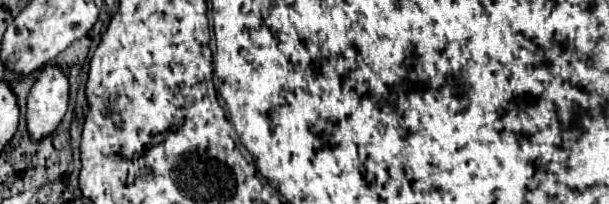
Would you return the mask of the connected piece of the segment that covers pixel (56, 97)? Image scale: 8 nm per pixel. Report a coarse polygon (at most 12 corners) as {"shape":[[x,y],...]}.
{"shape":[[46,65],[28,97],[28,133],[52,135],[68,109],[70,83]]}

